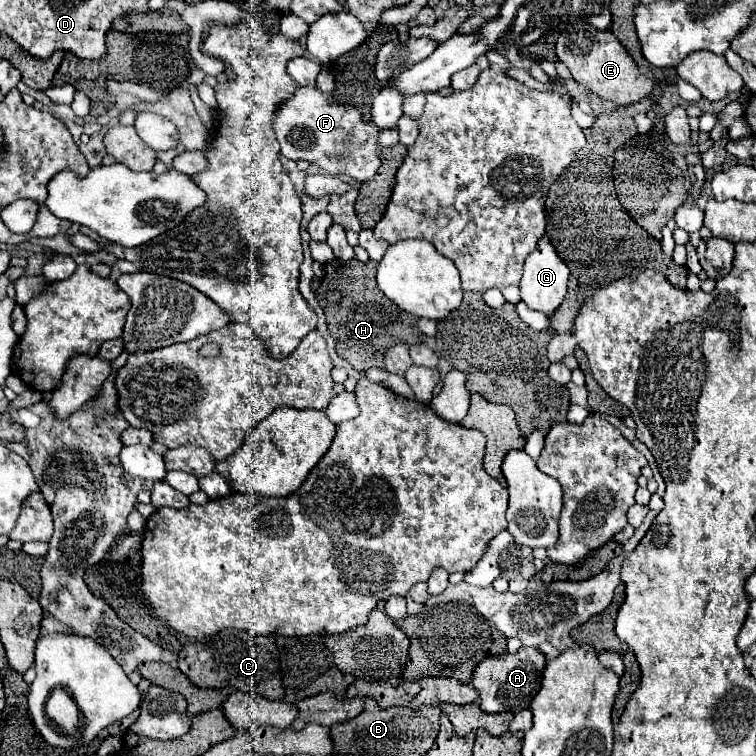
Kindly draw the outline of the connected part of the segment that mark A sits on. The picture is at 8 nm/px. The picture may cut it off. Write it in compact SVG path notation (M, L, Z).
M521 645L517 653L507 651L481 661L471 675L473 679L469 681L469 685L473 685L479 691L481 711L493 715L493 713L505 713L505 711L519 713L521 709L529 709L533 697L541 689L545 663L547 659L539 651L539 647L525 647L525 645Z

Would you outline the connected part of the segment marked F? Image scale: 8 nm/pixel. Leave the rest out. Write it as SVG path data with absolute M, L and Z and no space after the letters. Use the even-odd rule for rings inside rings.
M299 87L293 97L283 101L273 115L273 129L281 145L281 155L293 161L309 161L319 165L331 175L345 173L357 181L367 181L381 165L377 139L377 127L371 121L363 121L361 113L353 105L341 105L331 95L313 87Z

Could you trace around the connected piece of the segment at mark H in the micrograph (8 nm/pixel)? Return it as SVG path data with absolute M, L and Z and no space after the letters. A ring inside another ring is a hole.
M303 253L303 263L301 263L301 277L299 277L299 291L303 295L303 299L309 303L309 307L317 313L319 323L317 329L325 335L329 333L335 341L337 341L337 355L345 361L349 361L357 371L365 373L371 367L383 367L383 359L375 359L375 353L383 355L385 349L393 347L395 343L421 343L425 337L419 333L417 329L417 317L407 315L403 311L399 311L399 307L389 301L381 289L375 283L375 269L377 263L369 261L369 263L361 263L357 259L353 261L331 261L327 263L327 269L339 269L339 291L343 291L343 299L339 301L339 305L329 305L329 303L321 303L315 299L315 293L309 287L309 281L313 277L311 271L311 255ZM327 315L327 321L325 321ZM329 327L329 331L327 331Z

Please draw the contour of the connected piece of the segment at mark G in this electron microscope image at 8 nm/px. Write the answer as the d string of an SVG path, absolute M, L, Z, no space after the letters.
M547 235L539 239L537 249L527 257L521 279L521 299L533 311L541 311L547 317L561 305L567 293L569 267L555 253Z

